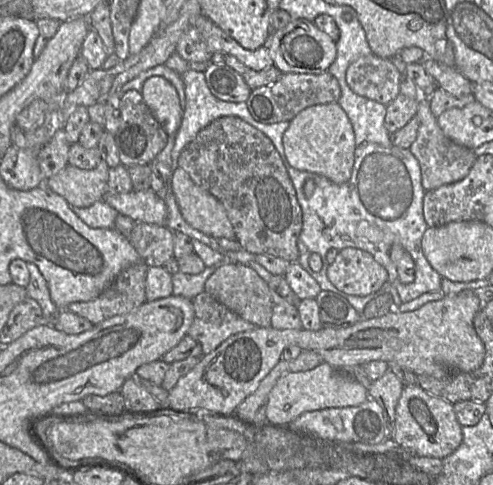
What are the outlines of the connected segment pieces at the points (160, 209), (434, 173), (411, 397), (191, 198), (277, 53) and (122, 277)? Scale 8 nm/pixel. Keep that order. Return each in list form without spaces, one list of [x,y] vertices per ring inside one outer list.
[[[132,190],[127,193],[109,192],[103,201],[118,211],[119,214],[131,218],[135,223],[143,222],[155,225],[165,225],[167,206],[154,191]]]
[[[420,94],[416,115],[419,121],[419,128],[417,137],[409,147],[409,150],[419,162],[421,182],[425,191],[465,178],[477,159],[474,151],[455,143],[443,133],[438,125],[437,117],[431,111],[430,96],[422,96]]]
[[[418,384],[403,387],[395,409],[393,440],[405,450],[418,456],[443,459],[461,444],[461,428],[453,404],[427,393]]]
[[[180,167],[172,172],[171,188],[183,218],[193,228],[215,239],[235,239],[233,226],[223,204],[197,186]]]
[[[293,19],[285,27],[271,33],[267,42],[274,65],[282,72],[320,74],[327,71],[336,58],[336,42],[313,21]]]
[[[143,261],[129,266],[97,298],[70,303],[67,309],[86,318],[93,325],[132,312],[146,302],[145,281],[148,268]]]

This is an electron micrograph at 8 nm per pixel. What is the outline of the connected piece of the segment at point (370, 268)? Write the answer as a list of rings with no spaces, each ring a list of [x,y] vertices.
[[[346,247],[329,264],[327,278],[346,294],[367,296],[388,282],[388,272],[369,252]]]

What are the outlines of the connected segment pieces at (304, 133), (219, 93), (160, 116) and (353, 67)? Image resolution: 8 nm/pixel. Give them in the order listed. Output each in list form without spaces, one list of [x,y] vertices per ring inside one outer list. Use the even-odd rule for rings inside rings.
[[[337,102],[303,109],[290,121],[282,142],[292,167],[322,175],[336,184],[350,179],[355,160],[355,134],[346,112]]]
[[[210,62],[204,75],[209,90],[220,100],[246,102],[252,91],[243,77],[228,65]]]
[[[153,76],[145,81],[140,93],[164,131],[168,135],[176,134],[183,108],[175,87],[161,76]]]
[[[371,53],[348,66],[346,82],[356,94],[387,105],[400,94],[400,77],[406,65],[397,56],[382,58]]]

